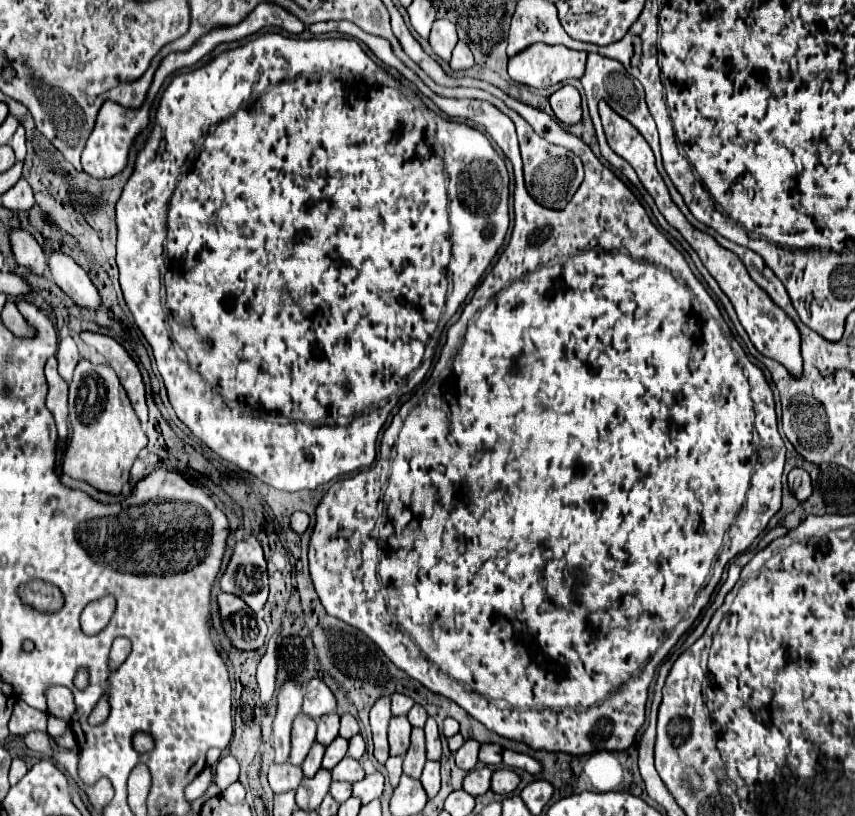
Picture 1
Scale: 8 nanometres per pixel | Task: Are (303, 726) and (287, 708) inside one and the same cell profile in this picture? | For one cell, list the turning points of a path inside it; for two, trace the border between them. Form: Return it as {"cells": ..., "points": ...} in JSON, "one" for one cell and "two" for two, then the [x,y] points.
{"cells":"two","points":[[289,762],[289,756],[291,751],[291,728],[293,727],[293,722],[295,721],[296,715],[298,715],[298,713],[301,712]]}

